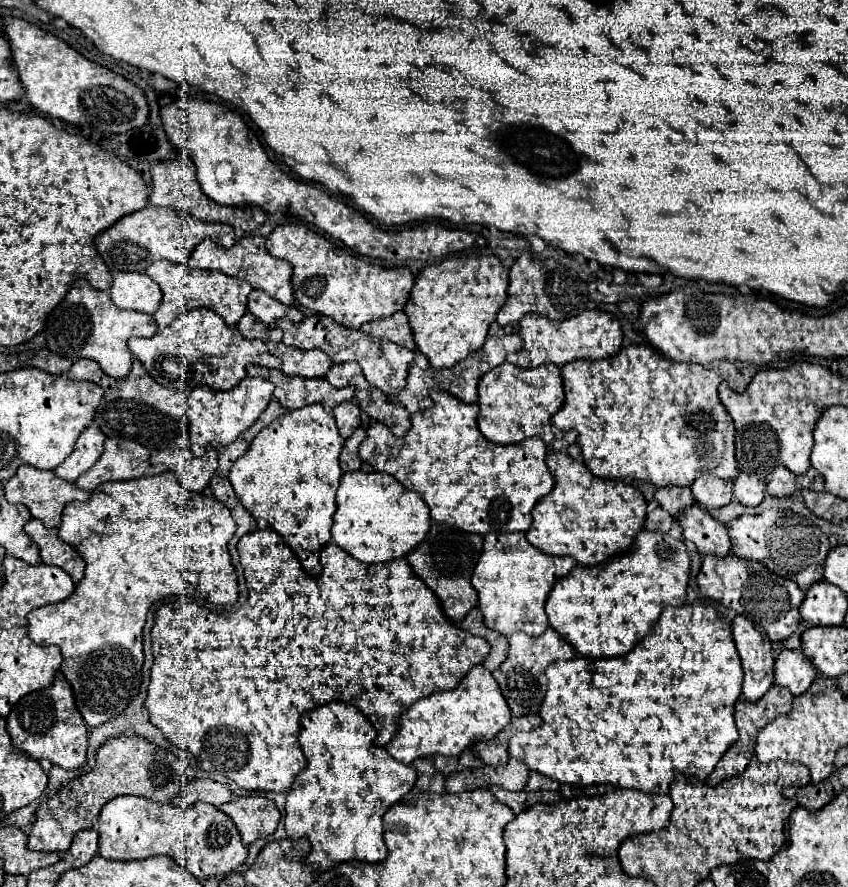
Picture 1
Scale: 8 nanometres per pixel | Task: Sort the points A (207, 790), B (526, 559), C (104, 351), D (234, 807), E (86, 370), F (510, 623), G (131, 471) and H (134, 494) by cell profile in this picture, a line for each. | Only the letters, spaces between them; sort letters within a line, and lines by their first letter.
A
B F
C
D
E
G
H

